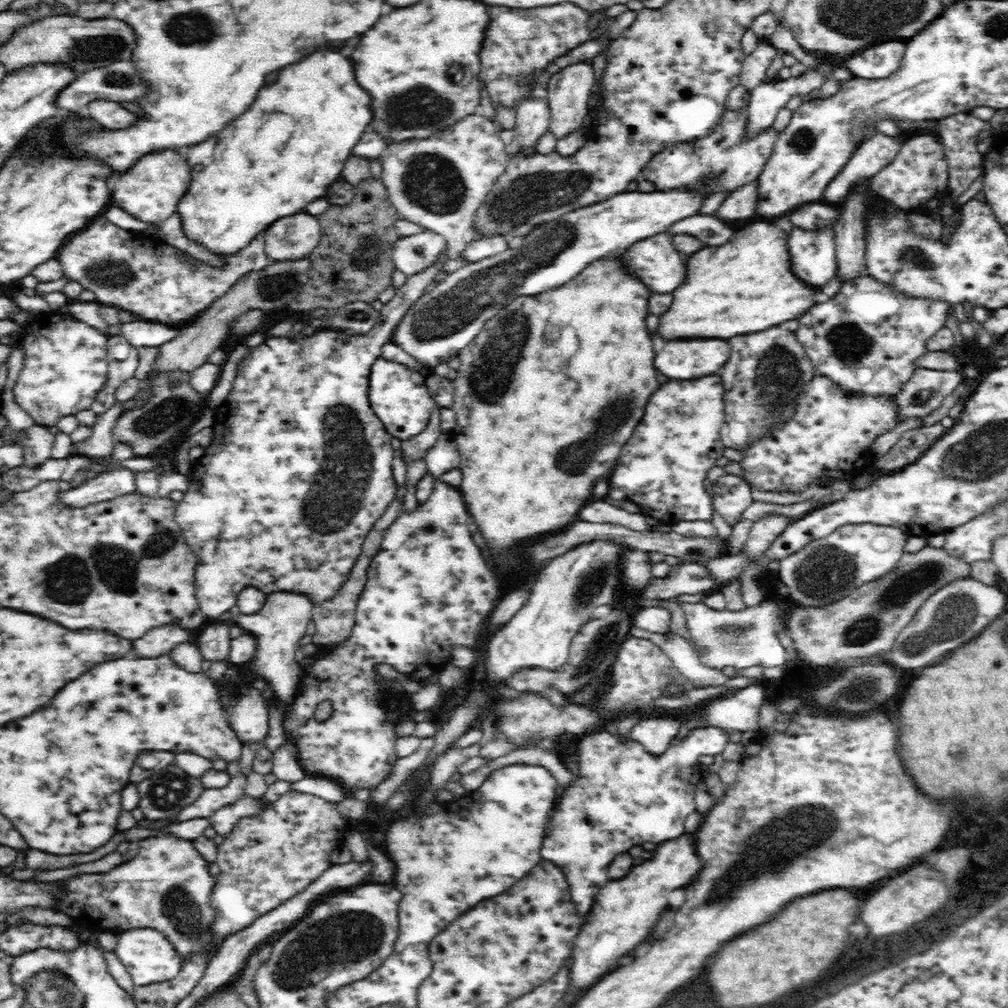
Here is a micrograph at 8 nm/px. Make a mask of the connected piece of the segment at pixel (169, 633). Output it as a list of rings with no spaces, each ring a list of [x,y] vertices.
[[[162,626],[150,630],[142,638],[131,641],[130,652],[136,658],[160,658],[168,655],[172,646],[190,640],[190,634],[186,630],[173,628],[173,626]]]

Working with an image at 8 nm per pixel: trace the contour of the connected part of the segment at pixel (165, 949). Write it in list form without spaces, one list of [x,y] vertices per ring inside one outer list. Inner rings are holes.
[[[132,929],[128,932],[118,932],[118,935],[115,954],[126,966],[134,985],[168,982],[179,975],[182,968],[180,957],[162,933],[152,929]]]

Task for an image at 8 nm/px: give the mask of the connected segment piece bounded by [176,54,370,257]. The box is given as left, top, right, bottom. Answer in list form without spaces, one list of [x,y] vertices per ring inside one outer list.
[[[312,54],[312,58],[306,58],[304,62],[300,62],[300,66],[292,66],[292,70],[284,70],[284,74],[280,74],[278,82],[268,86],[268,90],[264,90],[264,96],[258,98],[256,106],[252,106],[252,110],[244,112],[234,122],[230,122],[224,128],[224,132],[216,134],[214,138],[208,138],[208,142],[202,142],[200,146],[192,146],[192,150],[186,150],[186,162],[192,168],[192,182],[190,182],[188,192],[180,198],[176,212],[180,216],[182,232],[190,242],[200,244],[202,248],[206,248],[212,254],[234,257],[235,254],[243,253],[256,240],[256,236],[262,234],[266,228],[270,228],[276,220],[304,211],[310,202],[323,198],[324,194],[328,192],[328,187],[340,180],[344,162],[350,157],[350,150],[354,147],[356,140],[360,139],[362,132],[368,130],[366,126],[368,126],[368,112],[370,112],[368,98],[364,98],[364,90],[360,90],[360,86],[356,86],[356,80],[352,78],[352,66],[348,66],[348,64],[349,62],[344,56]]]

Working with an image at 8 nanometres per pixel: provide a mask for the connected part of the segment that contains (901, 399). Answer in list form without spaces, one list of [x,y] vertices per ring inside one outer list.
[[[918,369],[894,398],[894,426],[929,415],[940,408],[946,398],[956,394],[959,385],[958,373]]]

